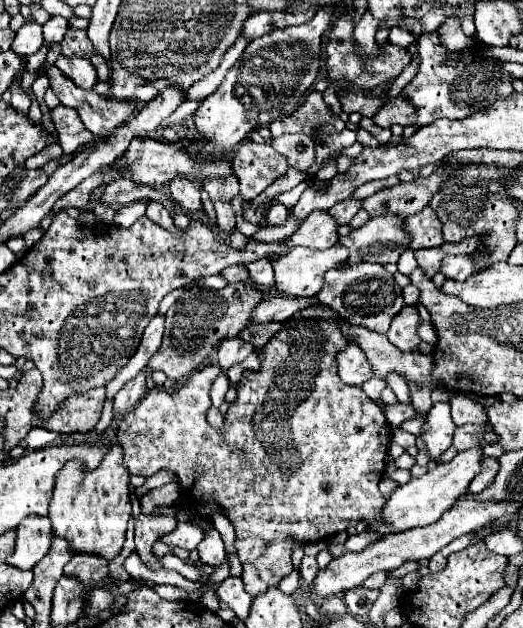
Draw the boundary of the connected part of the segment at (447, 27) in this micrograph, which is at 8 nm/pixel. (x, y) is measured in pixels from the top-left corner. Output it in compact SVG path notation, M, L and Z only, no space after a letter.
M448 17L436 31L440 31L440 41L444 47L448 47L448 51L462 51L472 47L472 37L462 31L460 19L456 17Z

